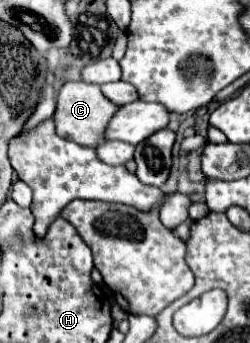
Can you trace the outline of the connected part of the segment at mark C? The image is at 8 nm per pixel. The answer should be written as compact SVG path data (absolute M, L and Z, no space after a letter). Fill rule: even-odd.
M68 81L58 91L58 107L54 113L56 133L60 137L76 141L80 145L96 147L100 141L104 141L102 133L104 133L112 113L116 113L116 109L118 109L118 105L112 105L106 97L102 97L102 91L98 85L92 85L86 81Z

